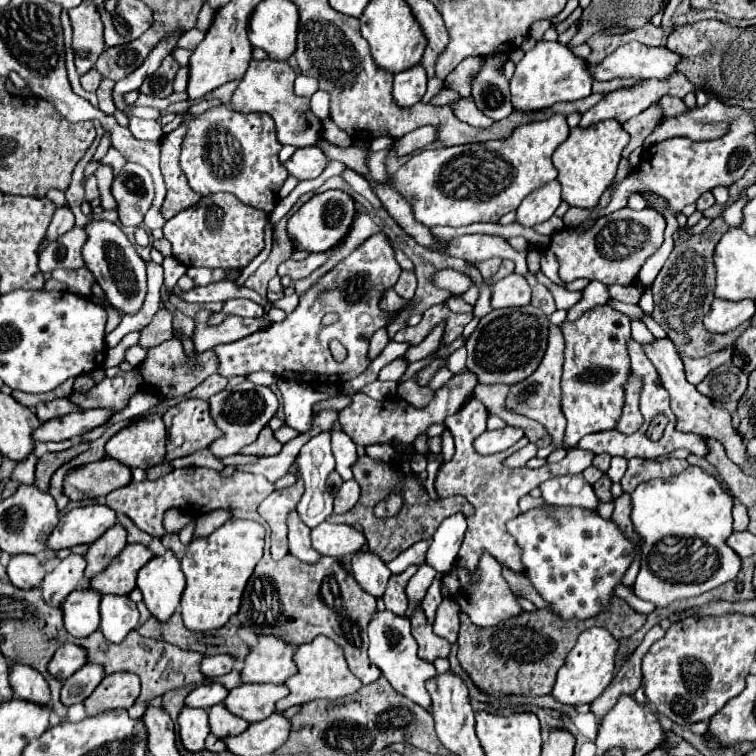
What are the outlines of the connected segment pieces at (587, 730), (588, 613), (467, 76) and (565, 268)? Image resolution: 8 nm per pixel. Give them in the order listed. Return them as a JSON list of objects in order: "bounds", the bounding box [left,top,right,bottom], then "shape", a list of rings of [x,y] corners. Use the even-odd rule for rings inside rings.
[{"bounds":[571,712,598,741],"shape":[[[587,712],[585,714],[579,714],[571,718],[571,720],[583,735],[592,741],[595,740],[598,733],[598,725],[597,717],[593,713]]]},{"bounds":[509,509,635,619],"shape":[[[531,509],[521,517],[509,521],[509,533],[517,539],[517,545],[523,549],[523,565],[527,567],[527,577],[537,589],[537,593],[551,603],[551,609],[563,619],[589,619],[603,611],[613,597],[615,585],[621,583],[627,567],[635,557],[635,543],[629,541],[613,521],[601,519],[597,513],[587,509]]]},{"bounds":[445,57,481,97],"shape":[[[469,57],[465,61],[461,61],[457,65],[457,69],[445,77],[445,87],[457,91],[461,97],[469,97],[471,91],[471,79],[475,75],[475,71],[479,71],[481,67],[481,59],[479,57]]]},{"bounds":[431,207,665,285],"shape":[[[629,207],[615,211],[613,217],[601,217],[593,229],[585,233],[575,233],[569,229],[563,229],[551,237],[543,237],[535,233],[529,227],[521,227],[519,223],[511,225],[487,225],[487,223],[474,223],[468,226],[453,228],[449,226],[431,228],[433,235],[441,237],[457,237],[467,233],[497,233],[501,237],[525,237],[529,243],[537,245],[539,249],[549,249],[559,259],[559,277],[565,283],[571,283],[575,279],[589,279],[589,281],[601,281],[605,285],[633,285],[643,263],[663,245],[663,231],[665,231],[665,219],[653,211],[653,207],[645,207],[643,211],[633,211]]]}]

